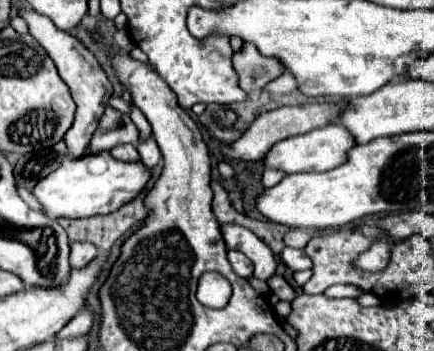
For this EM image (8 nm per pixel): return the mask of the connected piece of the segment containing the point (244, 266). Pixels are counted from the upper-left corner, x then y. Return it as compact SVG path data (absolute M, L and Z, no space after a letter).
M230 250L230 252L228 252L228 260L230 260L232 270L234 270L238 276L242 276L242 278L250 278L250 276L252 276L252 262L250 262L250 258L242 256L242 254L236 252L236 250Z

